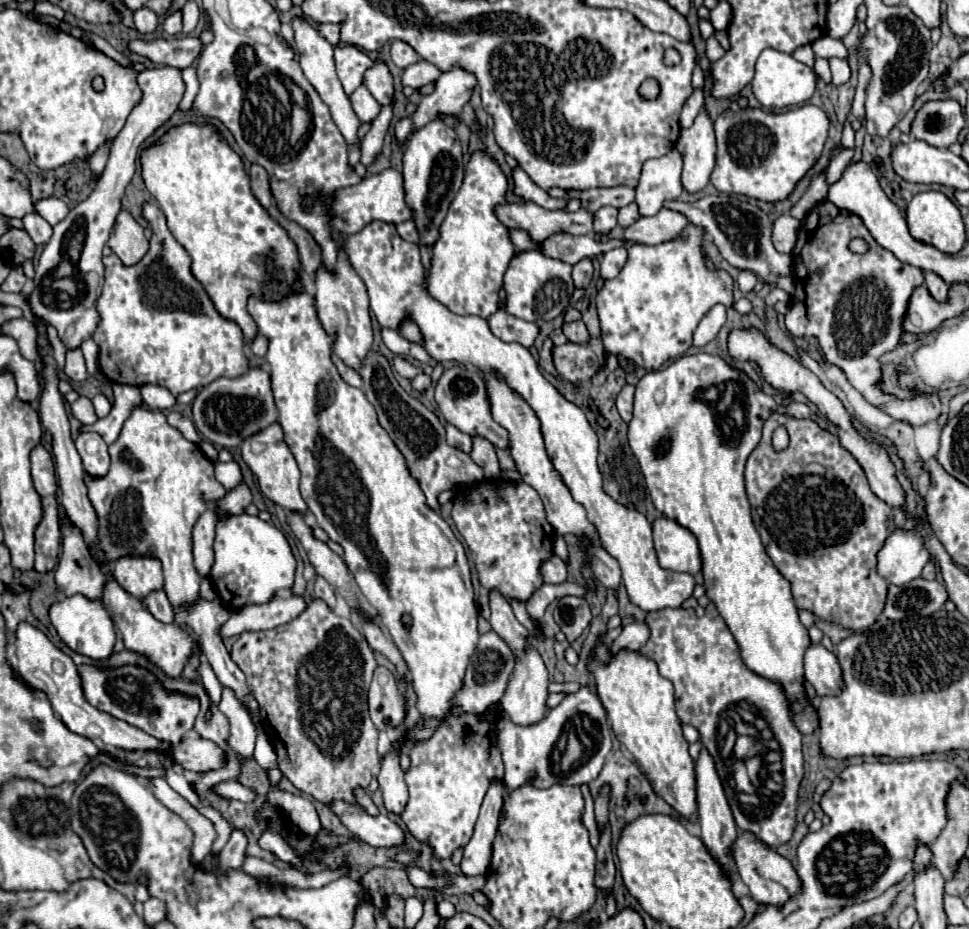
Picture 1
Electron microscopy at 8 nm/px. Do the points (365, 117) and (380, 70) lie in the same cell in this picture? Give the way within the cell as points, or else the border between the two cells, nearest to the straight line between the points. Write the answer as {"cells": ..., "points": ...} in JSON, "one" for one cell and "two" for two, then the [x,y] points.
{"cells":"two","points":[[364,84],[368,88],[368,91],[372,93],[374,99],[376,99],[376,101],[378,101],[378,103],[381,106]]}

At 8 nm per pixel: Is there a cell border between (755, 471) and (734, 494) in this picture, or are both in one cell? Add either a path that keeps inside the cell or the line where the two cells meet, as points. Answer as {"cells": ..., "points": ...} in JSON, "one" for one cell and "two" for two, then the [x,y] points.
{"cells":"two","points":[[769,419],[764,423],[761,441],[750,453],[745,466],[745,490],[751,505],[752,519],[762,542]]}

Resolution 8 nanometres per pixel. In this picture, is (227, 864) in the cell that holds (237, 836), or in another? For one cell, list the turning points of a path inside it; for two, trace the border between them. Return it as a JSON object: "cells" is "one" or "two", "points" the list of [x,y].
{"cells":"one","points":[[226,854]]}

